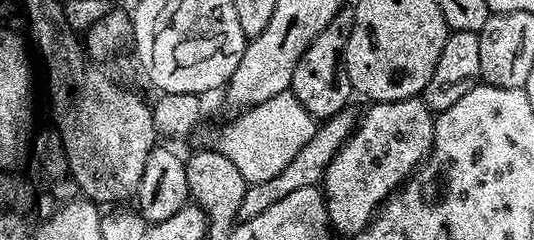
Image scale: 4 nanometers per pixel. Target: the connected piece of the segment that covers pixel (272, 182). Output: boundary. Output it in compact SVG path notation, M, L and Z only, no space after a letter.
M353 107L340 109L334 117L326 117L320 122L317 134L310 139L307 147L298 155L295 160L290 163L285 170L279 175L275 175L266 181L259 181L248 186L246 195L242 199L242 203L235 210L236 216L241 221L247 221L260 212L266 211L267 207L271 207L273 203L278 203L300 188L311 188L320 186L325 179L325 172L338 151L343 147L345 140L353 134L357 128L359 113L353 110Z

